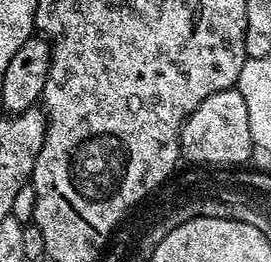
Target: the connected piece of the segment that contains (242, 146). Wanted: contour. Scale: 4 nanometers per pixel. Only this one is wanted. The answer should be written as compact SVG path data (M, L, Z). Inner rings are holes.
M237 88L222 90L209 96L187 117L177 139L182 157L191 164L206 164L211 168L228 168L237 156L247 155L247 131L249 108L245 108L245 96Z

